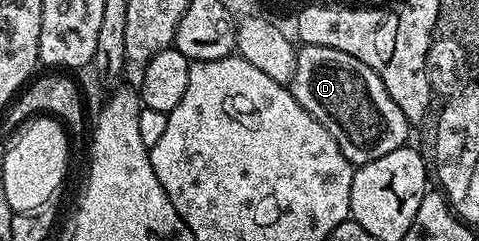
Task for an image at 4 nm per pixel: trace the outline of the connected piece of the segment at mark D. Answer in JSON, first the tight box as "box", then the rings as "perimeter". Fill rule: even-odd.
{"box":[289,44,408,166],"perimeter":[[[300,44],[289,88],[297,103],[337,139],[345,159],[349,159],[352,166],[381,159],[381,155],[389,155],[389,151],[397,151],[408,144],[407,117],[401,107],[393,103],[393,95],[385,91],[385,83],[381,83],[377,71],[365,67],[361,59],[353,59],[353,55],[345,51]]]}

